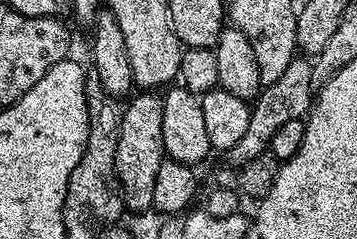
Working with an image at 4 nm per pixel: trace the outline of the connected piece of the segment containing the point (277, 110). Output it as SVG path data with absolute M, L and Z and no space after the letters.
M296 56L280 78L273 80L273 84L264 86L258 98L250 105L249 129L245 132L245 136L241 136L241 140L237 140L237 144L233 144L233 148L225 151L225 158L232 162L232 167L241 167L249 160L257 160L257 156L268 153L273 135L286 122L298 118L306 119L311 113L311 103L316 93L317 86L312 63L306 57Z

